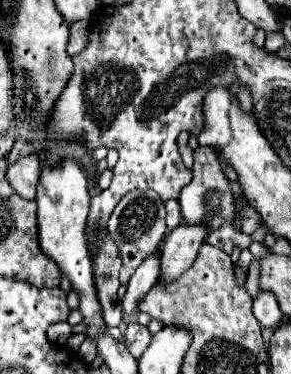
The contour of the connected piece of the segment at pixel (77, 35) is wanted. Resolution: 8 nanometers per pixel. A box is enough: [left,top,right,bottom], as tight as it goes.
[67,21,91,56]

